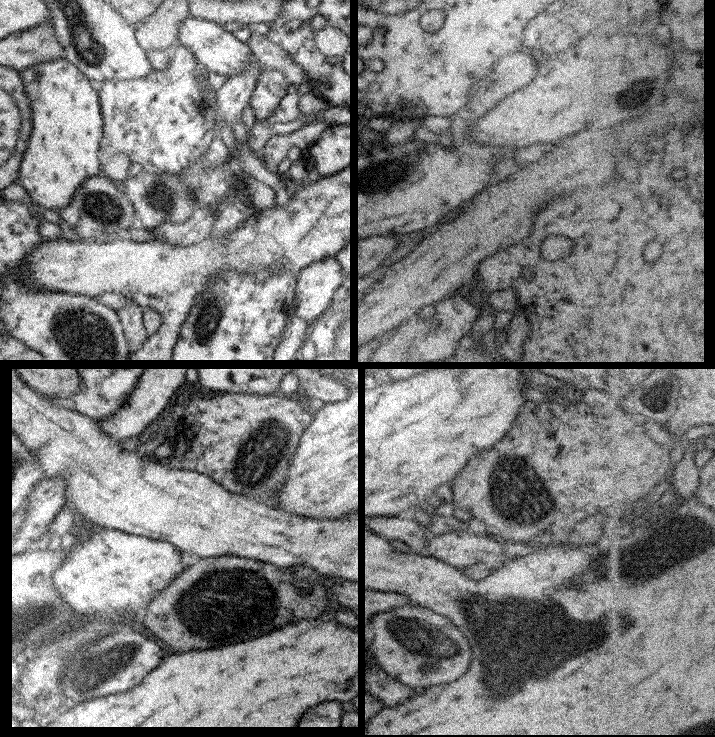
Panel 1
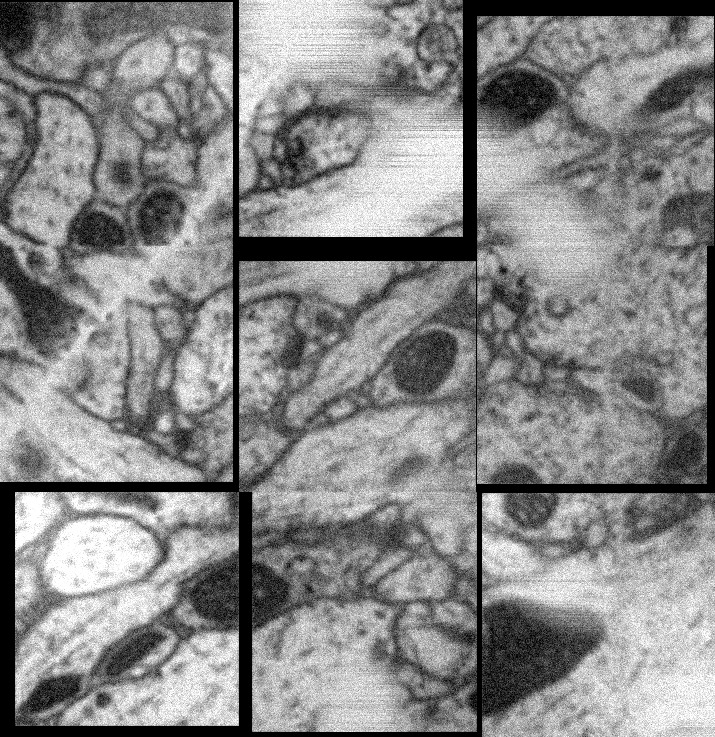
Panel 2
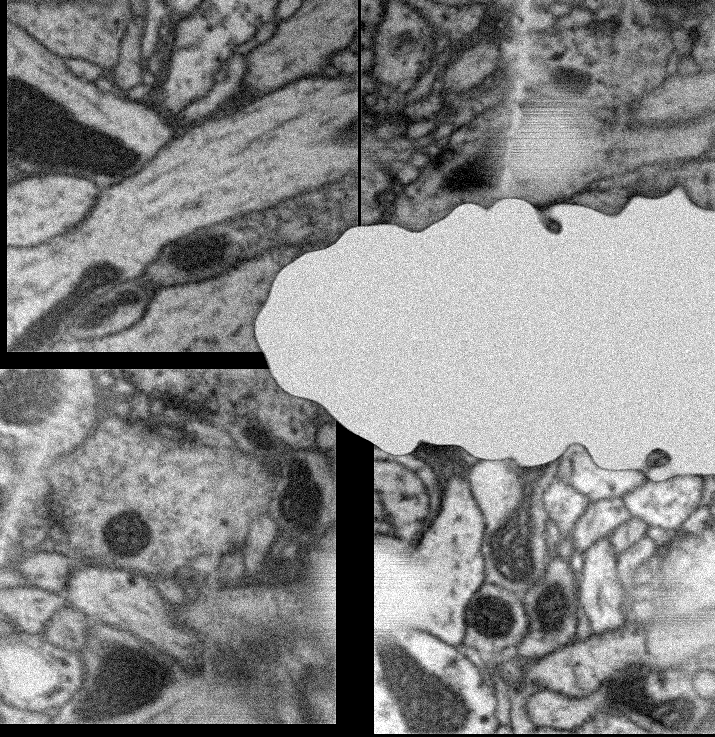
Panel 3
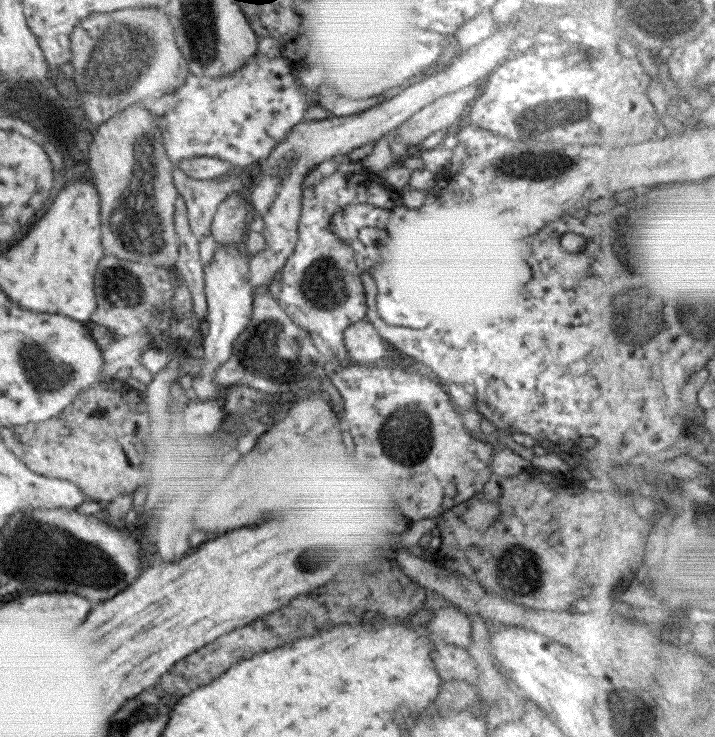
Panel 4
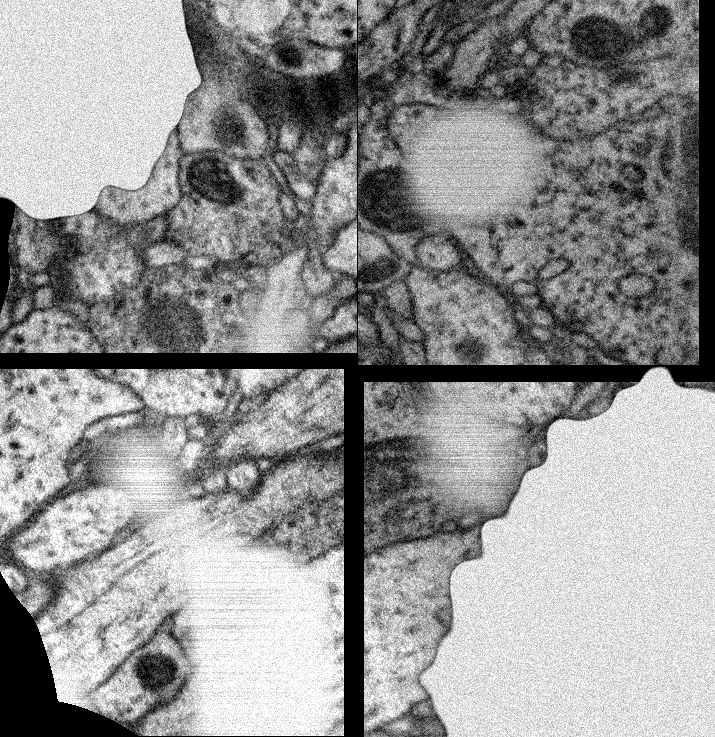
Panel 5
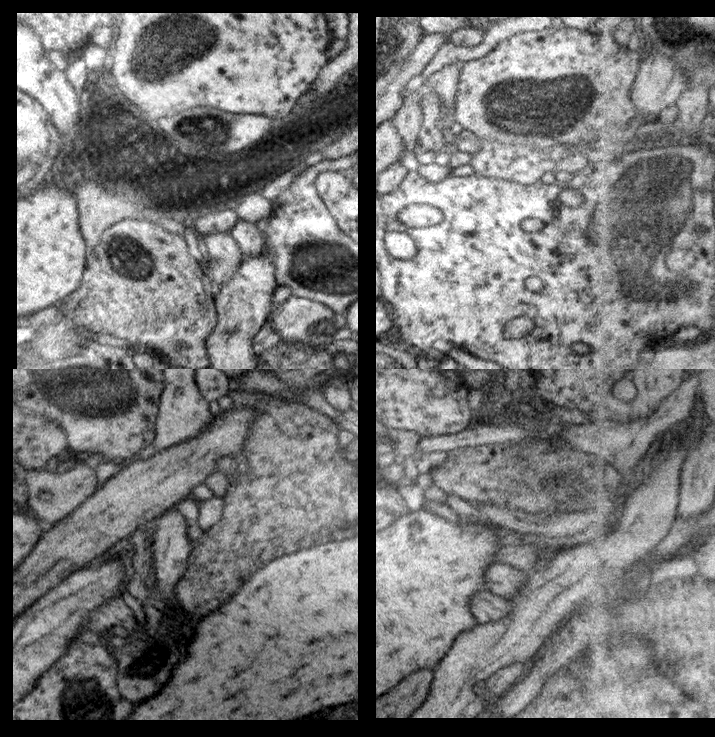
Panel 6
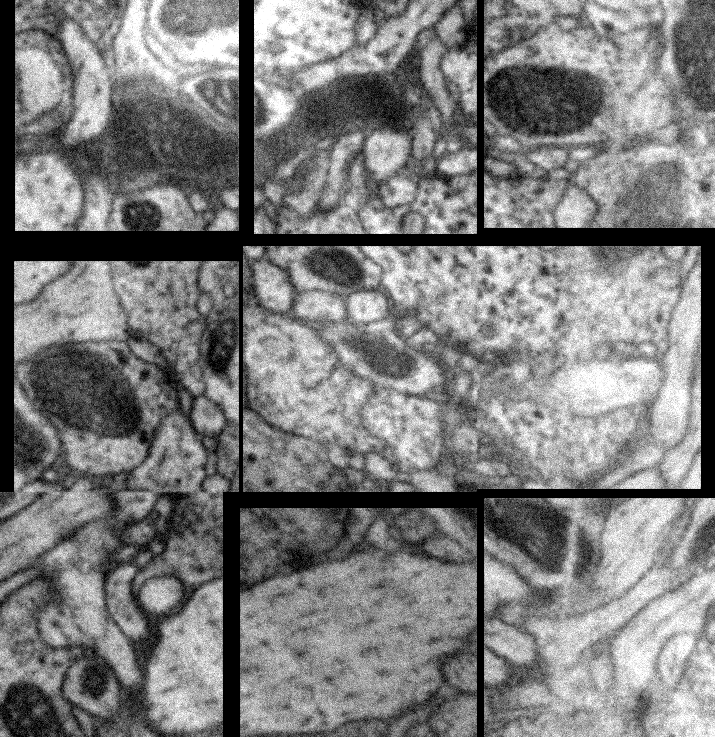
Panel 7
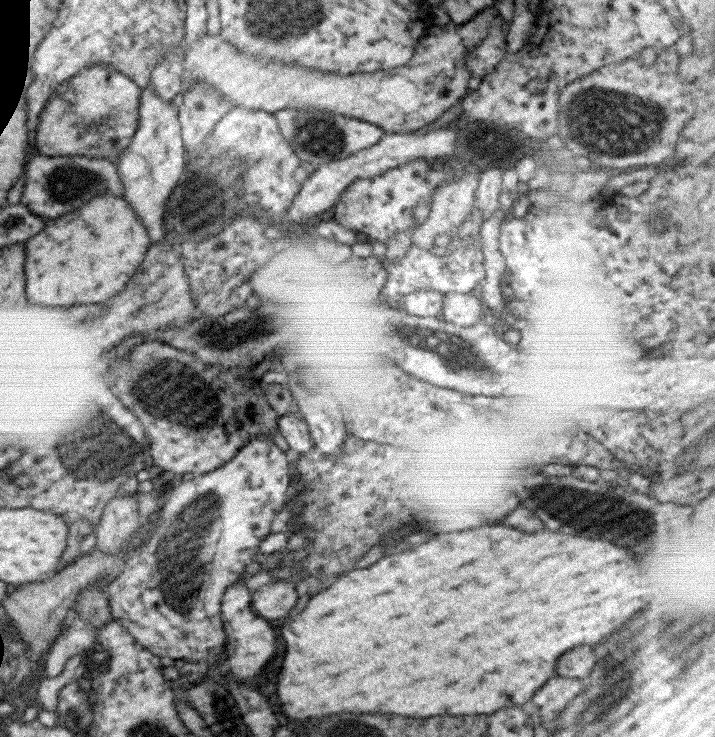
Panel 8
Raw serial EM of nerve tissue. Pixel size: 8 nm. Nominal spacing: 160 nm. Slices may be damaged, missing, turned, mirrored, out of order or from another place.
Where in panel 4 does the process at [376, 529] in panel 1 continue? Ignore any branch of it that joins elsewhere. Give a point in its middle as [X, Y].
[453, 628]

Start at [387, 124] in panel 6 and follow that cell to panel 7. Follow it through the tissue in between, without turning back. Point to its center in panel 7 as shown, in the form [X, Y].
[386, 152]

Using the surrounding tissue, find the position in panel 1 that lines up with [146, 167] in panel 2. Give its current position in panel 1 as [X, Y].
[151, 146]

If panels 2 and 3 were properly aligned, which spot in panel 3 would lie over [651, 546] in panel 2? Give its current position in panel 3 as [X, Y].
[244, 579]

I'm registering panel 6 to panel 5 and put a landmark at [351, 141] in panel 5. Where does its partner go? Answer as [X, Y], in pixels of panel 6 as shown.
[262, 214]

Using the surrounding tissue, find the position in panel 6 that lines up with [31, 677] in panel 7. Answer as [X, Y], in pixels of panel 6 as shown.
[93, 683]

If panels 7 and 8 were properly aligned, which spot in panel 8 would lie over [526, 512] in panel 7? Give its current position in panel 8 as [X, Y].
[615, 505]

